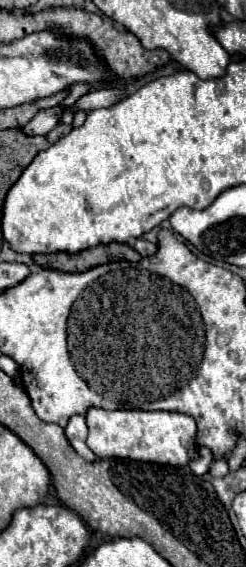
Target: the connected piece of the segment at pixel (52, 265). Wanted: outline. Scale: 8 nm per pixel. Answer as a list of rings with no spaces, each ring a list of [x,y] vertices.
[[[111,242],[111,244],[101,244],[89,250],[83,250],[79,254],[65,254],[65,252],[57,252],[57,254],[37,254],[33,256],[35,264],[39,264],[45,270],[59,270],[59,272],[85,272],[89,268],[95,268],[99,264],[111,262],[111,260],[129,260],[129,262],[137,262],[141,260],[141,256],[127,244],[119,244],[119,242]]]

